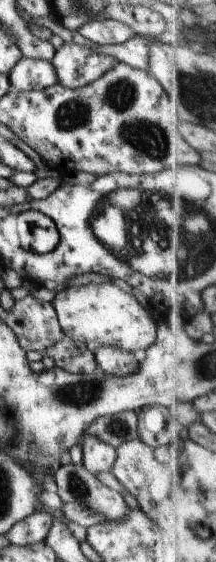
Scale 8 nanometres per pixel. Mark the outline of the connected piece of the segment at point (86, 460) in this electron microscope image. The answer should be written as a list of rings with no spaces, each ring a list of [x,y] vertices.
[[[85,436],[82,443],[83,465],[89,473],[109,472],[116,459],[116,449],[104,443],[99,437]]]

